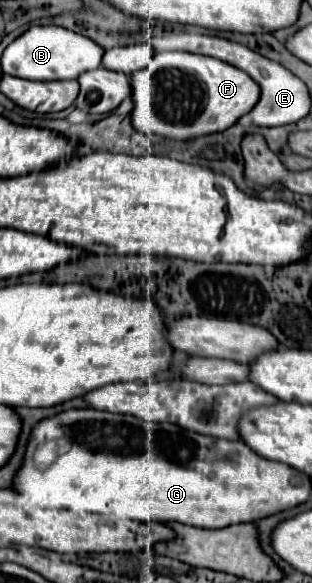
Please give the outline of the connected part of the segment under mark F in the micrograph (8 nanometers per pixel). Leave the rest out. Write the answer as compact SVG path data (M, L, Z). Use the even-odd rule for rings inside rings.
M182 51L156 53L146 69L132 73L130 83L132 83L132 101L134 101L132 125L146 135L160 135L176 141L226 131L242 115L250 113L250 109L258 103L258 93L260 93L258 83L254 83L252 77L246 77L246 73L242 73L240 69L234 69L232 65L226 65L224 61L214 57L182 53Z

